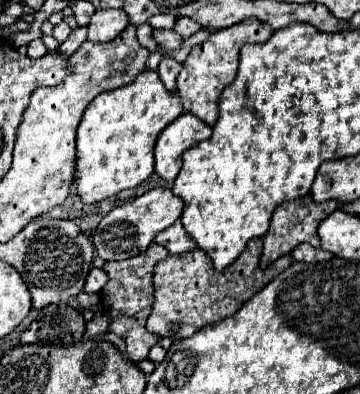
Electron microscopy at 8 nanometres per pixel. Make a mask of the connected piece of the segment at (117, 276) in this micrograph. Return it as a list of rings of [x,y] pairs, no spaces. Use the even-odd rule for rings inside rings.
[[[151,243],[151,247],[147,247],[147,251],[143,251],[143,255],[135,255],[131,259],[125,261],[107,261],[103,265],[103,271],[107,271],[109,275],[109,283],[101,289],[101,303],[107,311],[107,315],[111,319],[119,317],[119,315],[135,315],[141,309],[147,309],[153,305],[153,267],[157,265],[157,261],[165,259],[169,253],[165,247]]]

